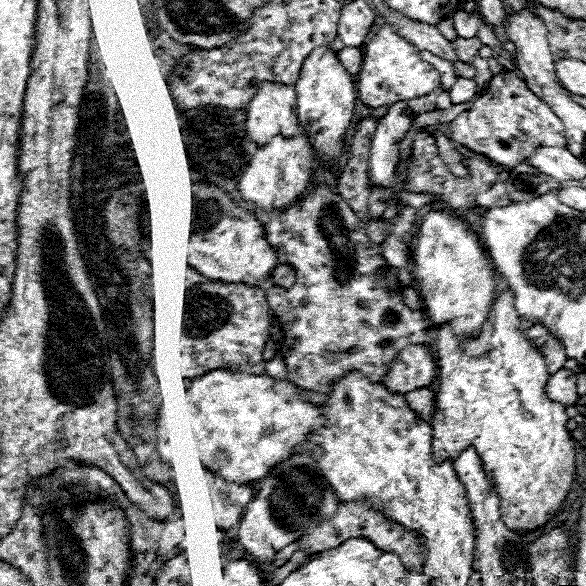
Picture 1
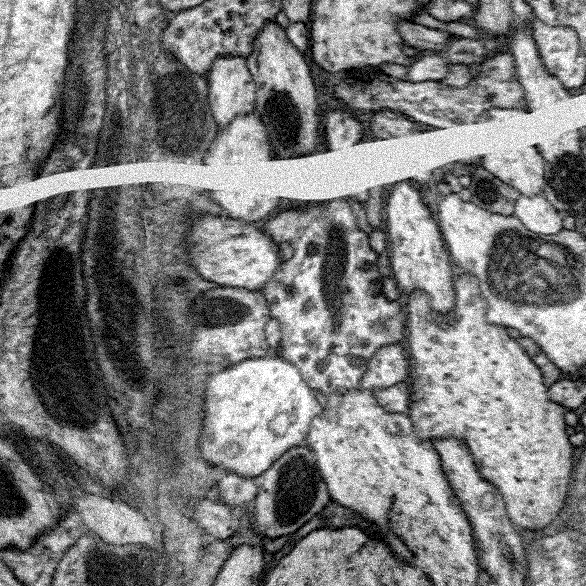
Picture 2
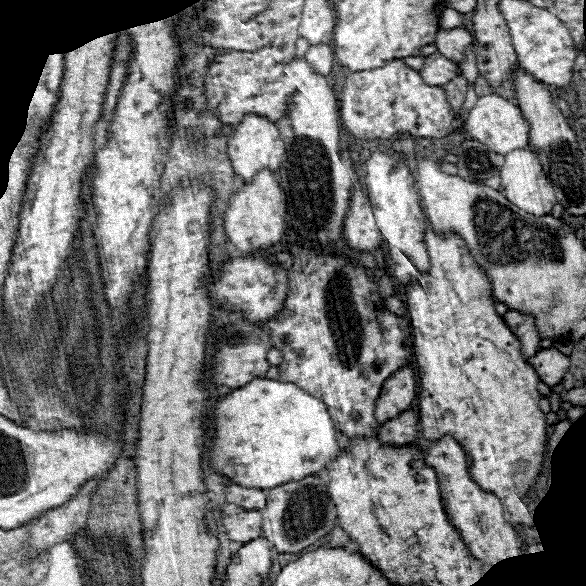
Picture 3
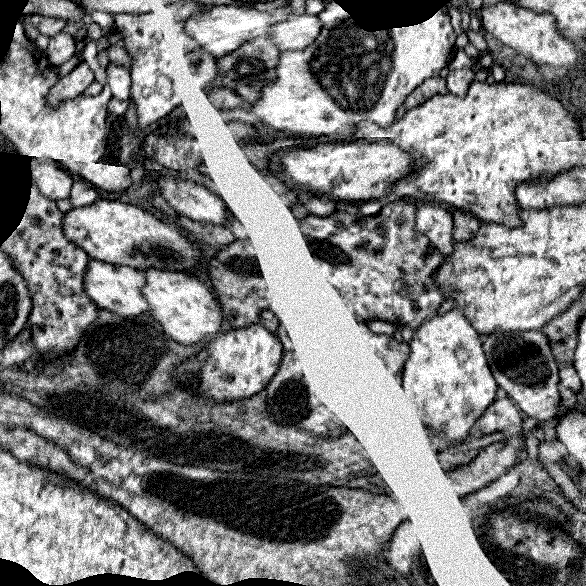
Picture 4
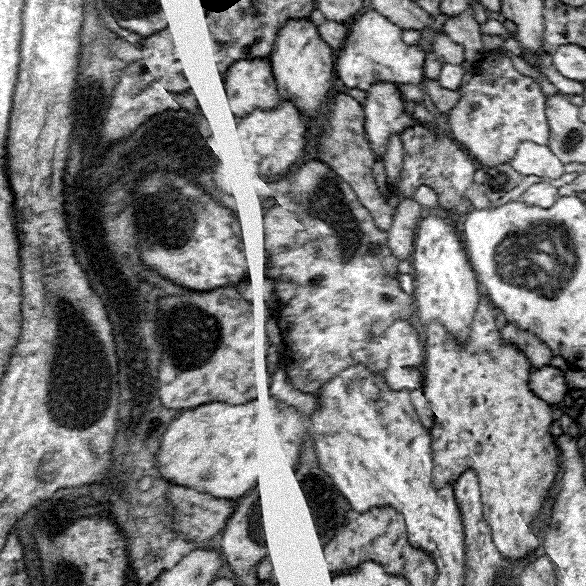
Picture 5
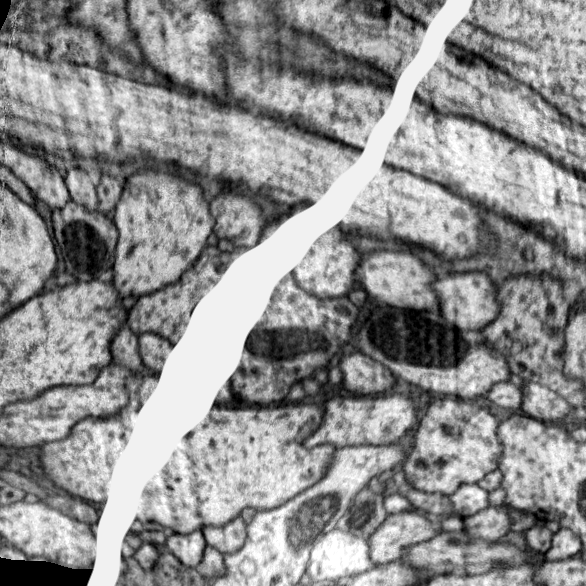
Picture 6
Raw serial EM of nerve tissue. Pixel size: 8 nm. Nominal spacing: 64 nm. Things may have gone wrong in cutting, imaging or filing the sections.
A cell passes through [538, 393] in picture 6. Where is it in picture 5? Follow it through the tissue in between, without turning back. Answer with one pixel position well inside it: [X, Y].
[340, 0]

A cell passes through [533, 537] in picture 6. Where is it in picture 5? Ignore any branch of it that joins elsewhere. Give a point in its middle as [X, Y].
[453, 4]

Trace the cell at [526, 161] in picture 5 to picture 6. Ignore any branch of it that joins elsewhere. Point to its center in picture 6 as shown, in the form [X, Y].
[404, 528]

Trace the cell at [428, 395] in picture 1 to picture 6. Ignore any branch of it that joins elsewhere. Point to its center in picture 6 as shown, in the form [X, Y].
[124, 348]

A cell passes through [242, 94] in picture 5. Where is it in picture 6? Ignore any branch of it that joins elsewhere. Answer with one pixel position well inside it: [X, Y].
[467, 302]

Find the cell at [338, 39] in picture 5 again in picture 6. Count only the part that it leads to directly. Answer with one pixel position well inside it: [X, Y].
[506, 395]

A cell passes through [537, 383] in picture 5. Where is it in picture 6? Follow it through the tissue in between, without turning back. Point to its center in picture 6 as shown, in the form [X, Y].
[187, 549]

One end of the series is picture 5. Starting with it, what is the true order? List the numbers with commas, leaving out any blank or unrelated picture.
5, 1, 4, 2, 3, 6

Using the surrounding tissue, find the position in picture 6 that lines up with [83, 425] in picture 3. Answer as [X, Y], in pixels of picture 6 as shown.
[211, 42]

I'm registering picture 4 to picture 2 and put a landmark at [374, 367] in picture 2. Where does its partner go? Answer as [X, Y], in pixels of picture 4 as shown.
[435, 236]

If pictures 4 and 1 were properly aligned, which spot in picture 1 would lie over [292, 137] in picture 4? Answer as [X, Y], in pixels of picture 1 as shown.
[475, 227]

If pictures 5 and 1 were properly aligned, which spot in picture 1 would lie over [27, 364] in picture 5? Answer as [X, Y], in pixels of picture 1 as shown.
[25, 344]

